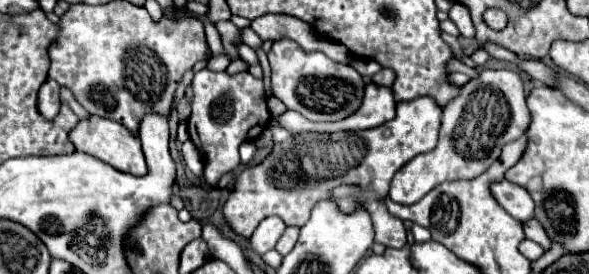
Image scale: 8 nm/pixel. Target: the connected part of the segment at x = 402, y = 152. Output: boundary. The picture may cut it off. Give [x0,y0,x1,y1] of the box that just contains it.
[223,99,441,249]

